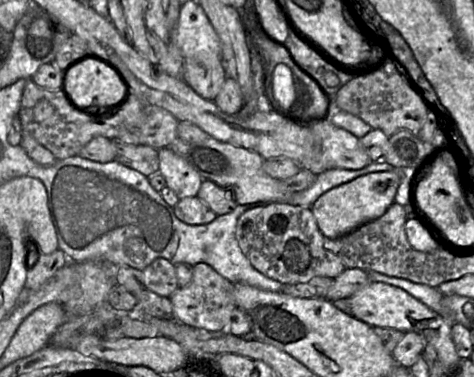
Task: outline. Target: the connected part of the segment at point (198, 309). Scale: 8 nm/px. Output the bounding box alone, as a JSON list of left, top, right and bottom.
[170,263,236,332]

